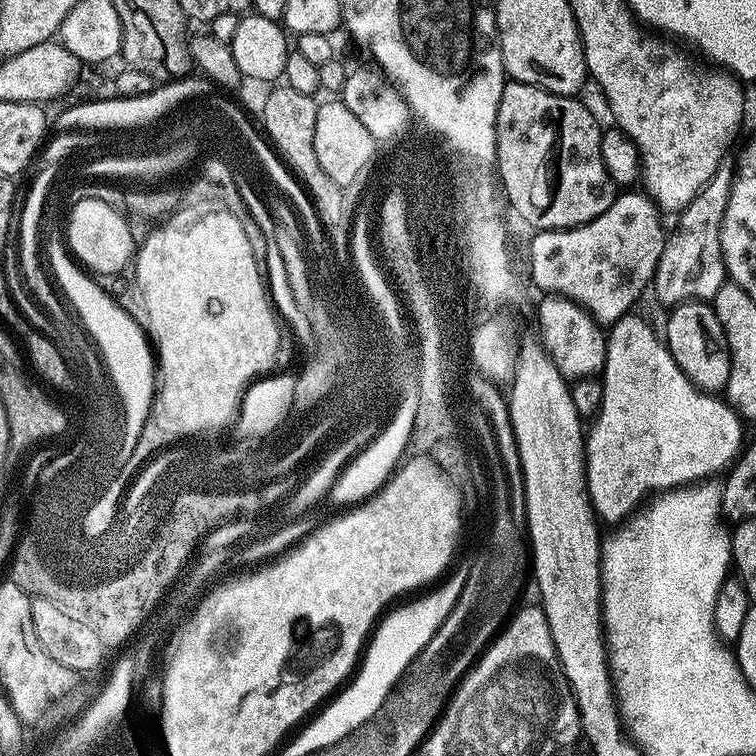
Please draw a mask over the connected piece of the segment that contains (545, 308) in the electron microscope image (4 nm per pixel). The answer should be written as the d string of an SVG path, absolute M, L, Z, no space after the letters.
M551 294L543 297L540 304L540 340L548 359L561 377L568 382L577 382L603 373L604 360L608 357L606 332L581 305Z

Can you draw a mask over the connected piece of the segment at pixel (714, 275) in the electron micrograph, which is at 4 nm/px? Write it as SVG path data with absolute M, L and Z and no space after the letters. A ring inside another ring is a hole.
M725 162L718 166L716 173L710 178L710 182L699 192L691 202L679 213L676 229L667 233L662 256L658 258L656 273L652 276L650 292L656 295L656 300L660 304L665 304L665 309L671 310L677 304L687 304L689 302L711 302L718 294L720 287L726 283L726 273L724 271L724 259L720 250L720 226L724 217L728 194L732 189L732 178L734 168L731 163Z

